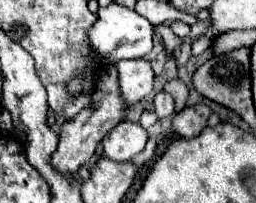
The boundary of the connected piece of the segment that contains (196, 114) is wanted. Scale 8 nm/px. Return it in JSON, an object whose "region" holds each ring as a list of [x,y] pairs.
{"region":[[[192,105],[192,107],[184,107],[180,113],[174,115],[172,119],[172,127],[178,135],[182,137],[196,137],[204,127],[206,121],[210,117],[210,107],[206,105]]]}

